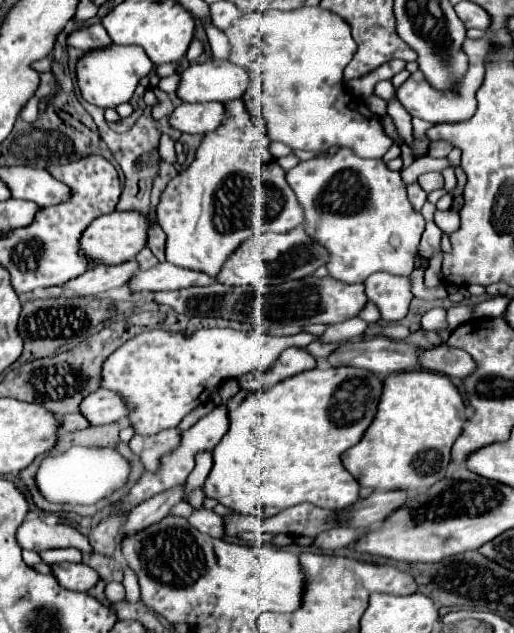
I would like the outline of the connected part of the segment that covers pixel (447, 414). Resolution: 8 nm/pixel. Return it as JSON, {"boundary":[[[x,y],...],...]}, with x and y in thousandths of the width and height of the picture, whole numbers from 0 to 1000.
{"boundary":[[[825,583],[755,592],[732,662],[704,697],[665,719],[665,731],[677,735],[704,769],[747,776],[840,769],[868,750],[875,709],[899,684],[903,656],[903,630],[875,596]]]}

